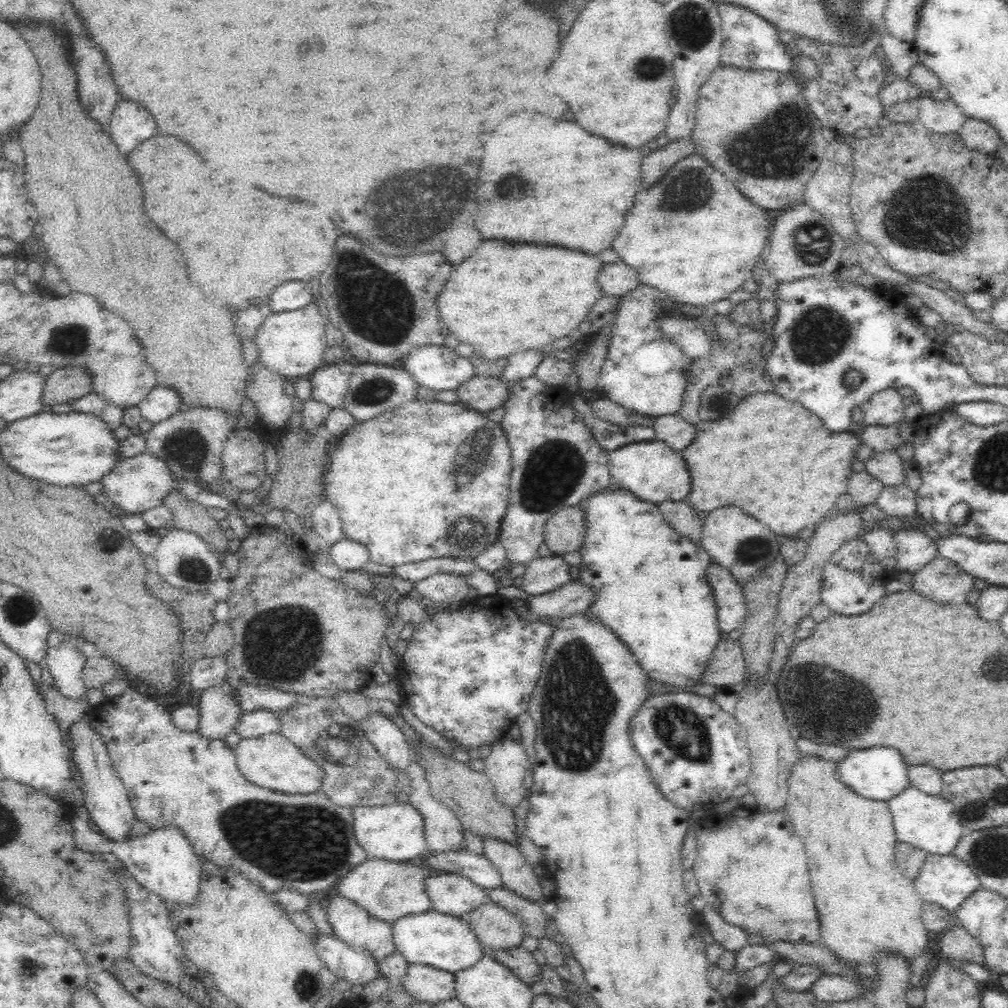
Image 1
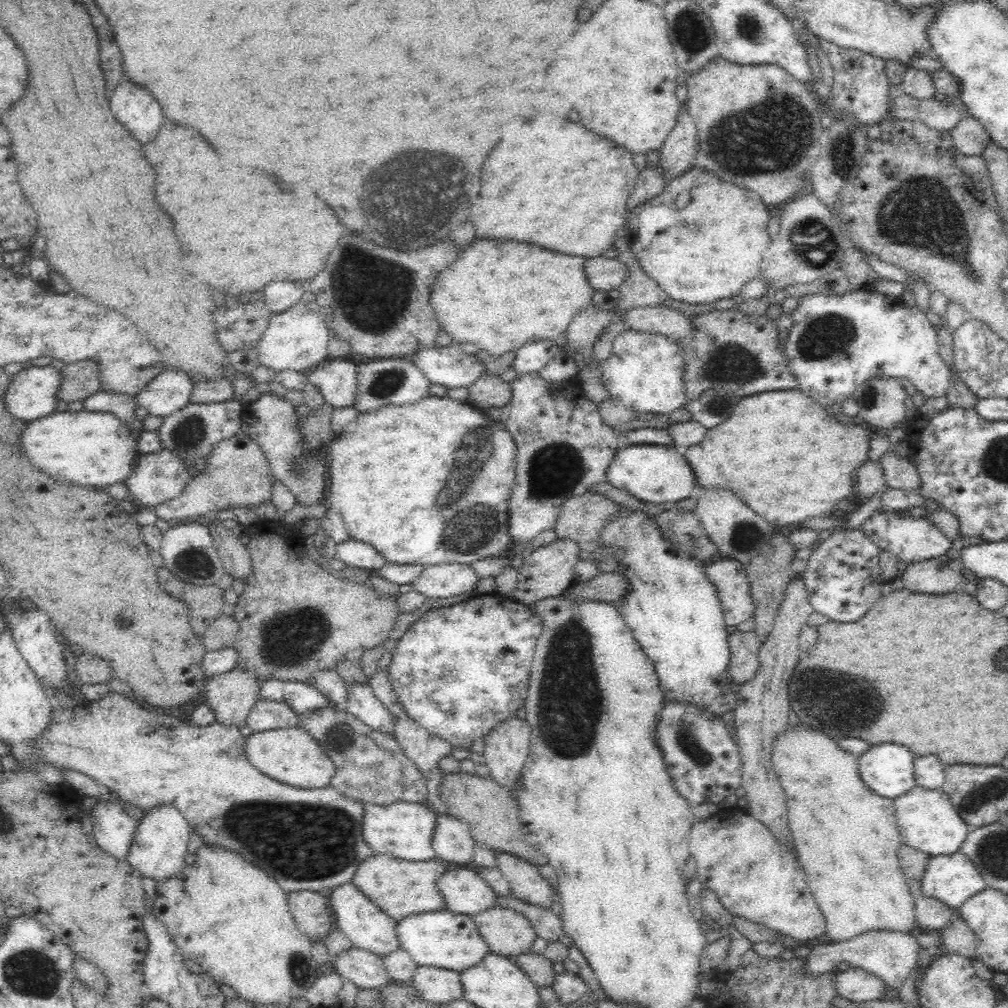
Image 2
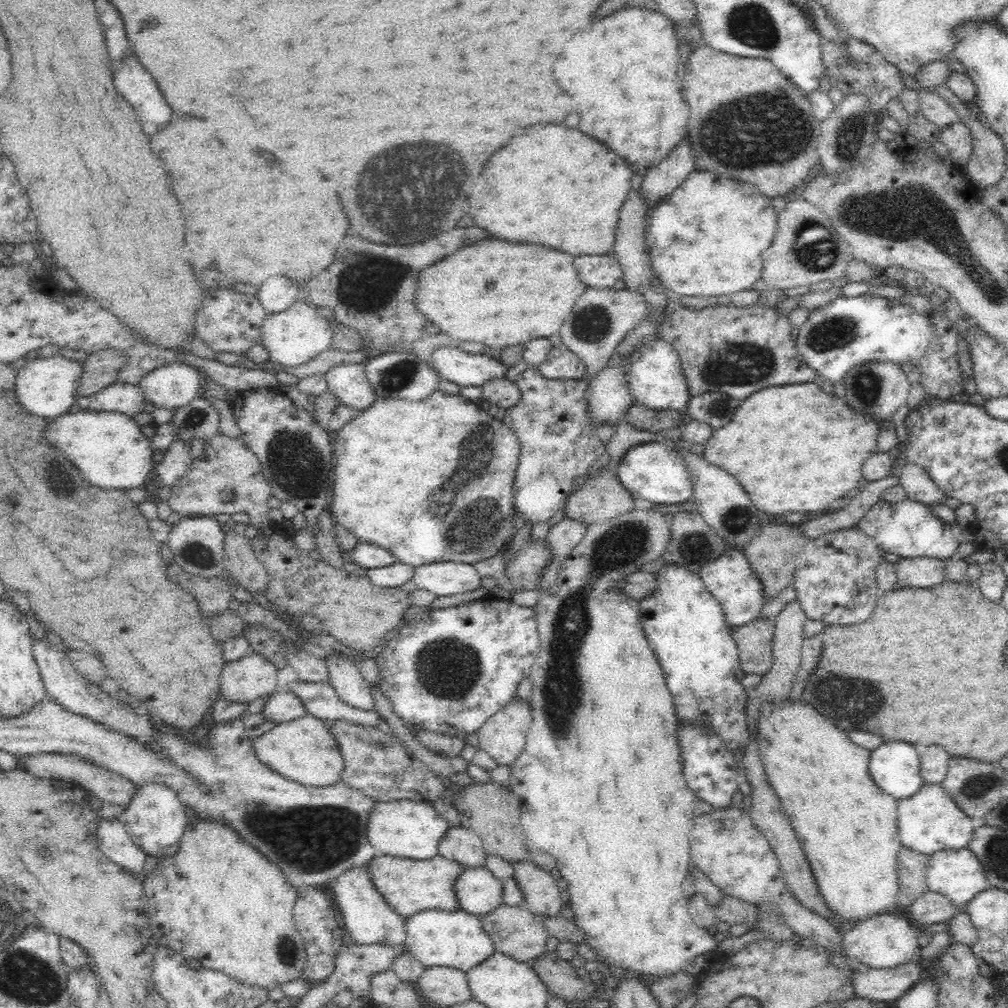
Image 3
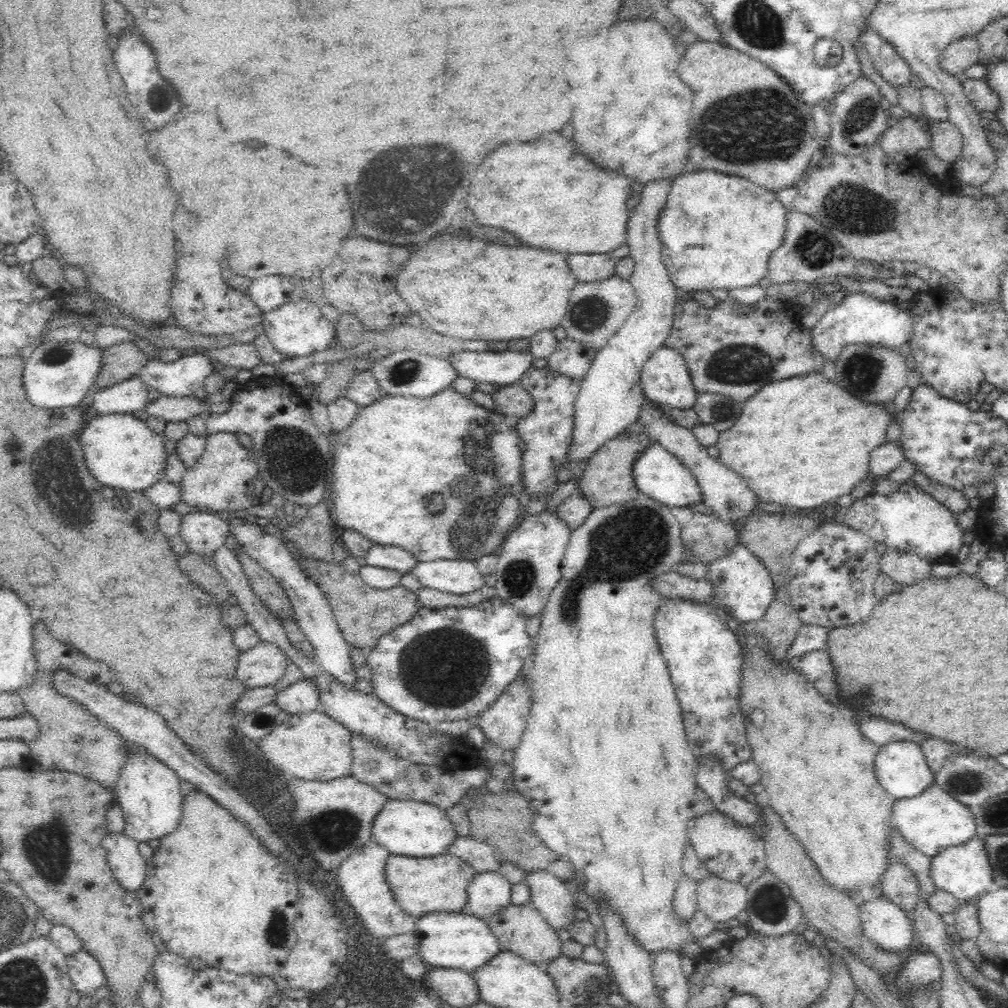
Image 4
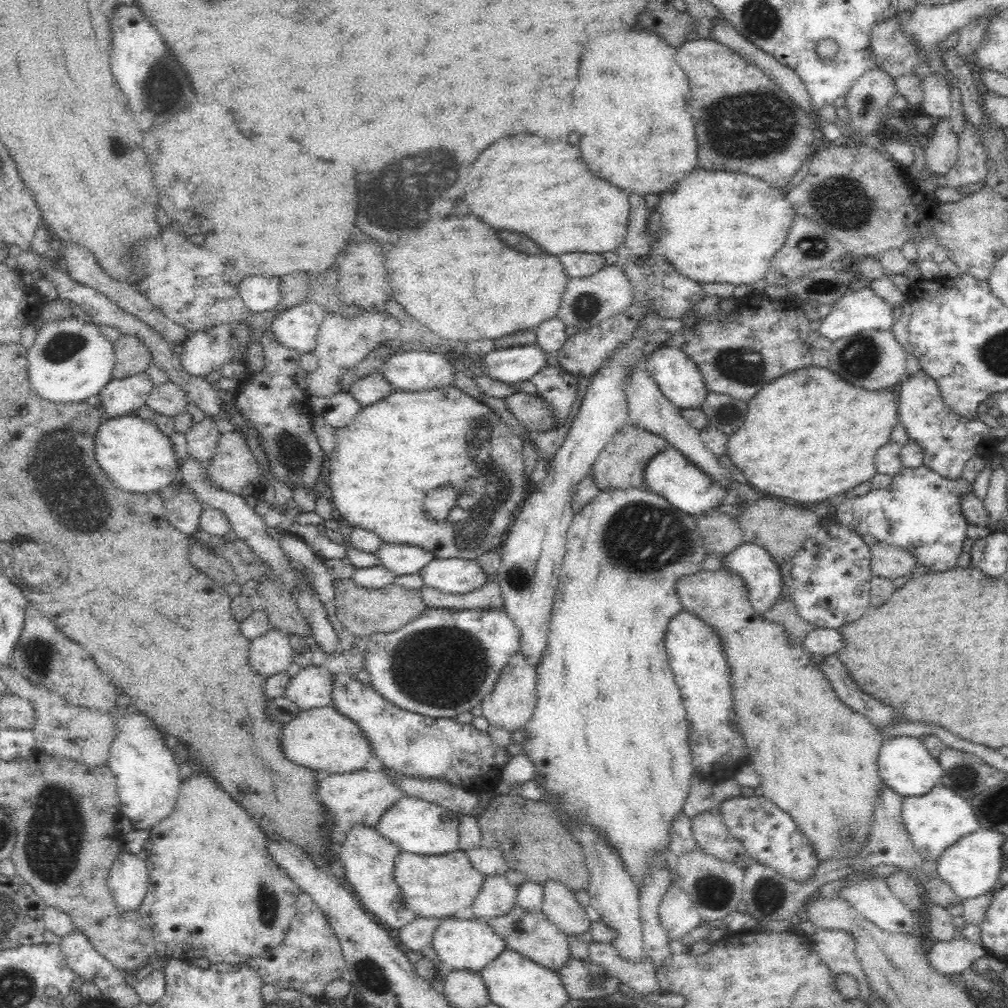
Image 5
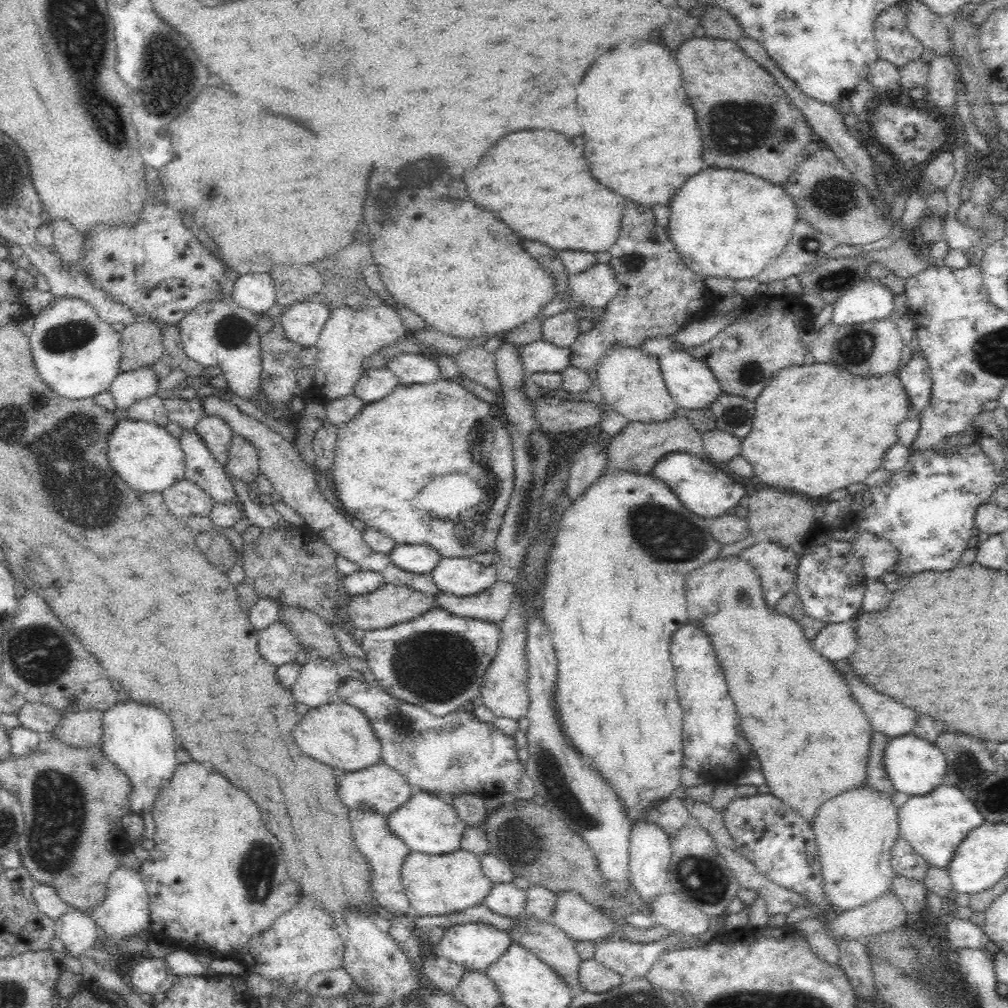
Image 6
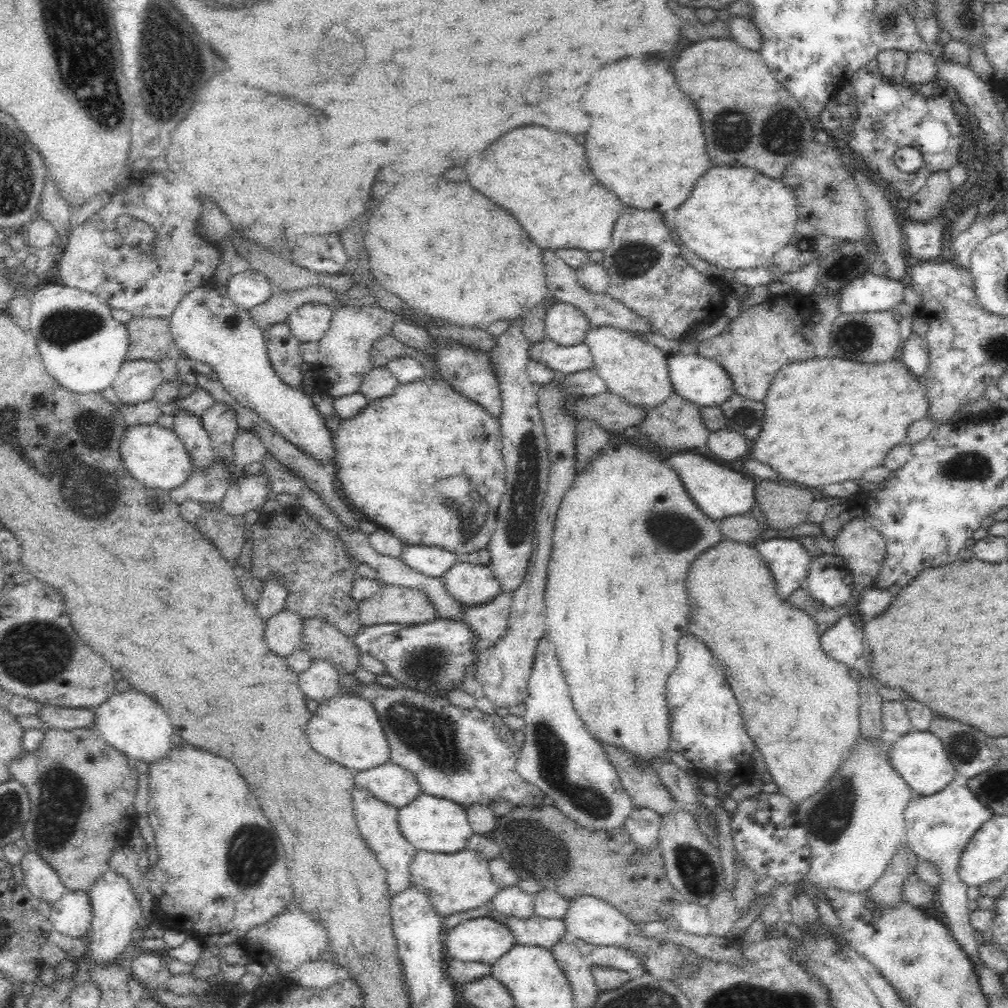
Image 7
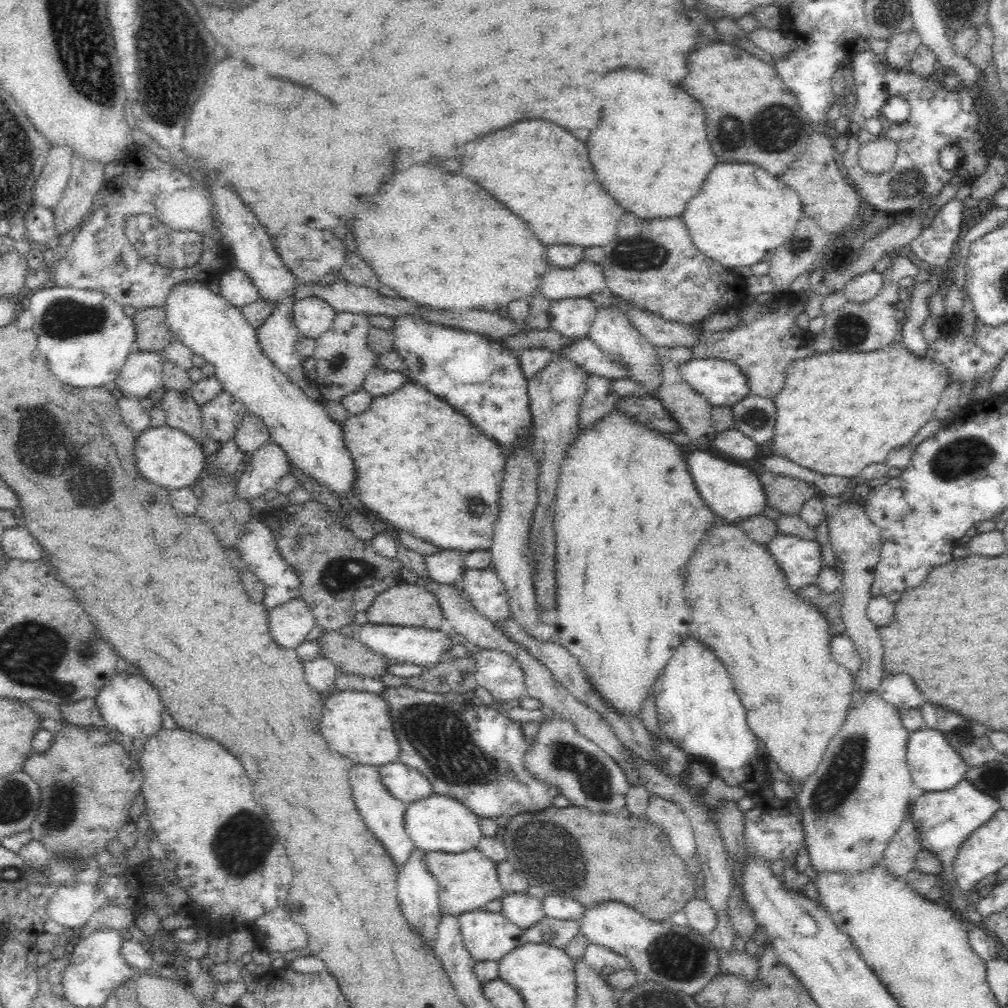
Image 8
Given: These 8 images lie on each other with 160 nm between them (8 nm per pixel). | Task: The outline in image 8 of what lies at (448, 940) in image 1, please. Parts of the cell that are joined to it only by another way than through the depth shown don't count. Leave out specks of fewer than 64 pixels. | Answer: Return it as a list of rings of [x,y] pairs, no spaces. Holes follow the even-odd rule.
[[[480,909],[459,914],[457,917],[464,947],[474,961],[499,961],[506,953],[524,942],[523,929],[510,922],[502,913]]]

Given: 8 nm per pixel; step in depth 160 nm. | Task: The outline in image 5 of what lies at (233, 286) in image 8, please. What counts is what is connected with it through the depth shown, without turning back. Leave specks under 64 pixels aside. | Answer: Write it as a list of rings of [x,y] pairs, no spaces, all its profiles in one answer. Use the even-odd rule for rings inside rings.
[[[248,276],[235,285],[238,293],[244,300],[252,313],[261,313],[264,311],[274,310],[275,306],[280,304],[282,293],[280,293],[280,279],[277,276]]]

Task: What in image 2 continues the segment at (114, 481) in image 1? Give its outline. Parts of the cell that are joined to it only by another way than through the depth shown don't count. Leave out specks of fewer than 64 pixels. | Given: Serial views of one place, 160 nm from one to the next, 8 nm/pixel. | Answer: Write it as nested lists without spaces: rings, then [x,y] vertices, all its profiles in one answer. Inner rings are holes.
[[[160,449],[159,451],[140,454],[137,458],[136,466],[132,468],[130,476],[122,483],[128,487],[130,502],[138,508],[154,508],[157,504],[162,504],[168,499],[173,499],[184,494],[187,484],[191,481],[190,475],[186,471],[186,464],[176,456],[174,452]]]

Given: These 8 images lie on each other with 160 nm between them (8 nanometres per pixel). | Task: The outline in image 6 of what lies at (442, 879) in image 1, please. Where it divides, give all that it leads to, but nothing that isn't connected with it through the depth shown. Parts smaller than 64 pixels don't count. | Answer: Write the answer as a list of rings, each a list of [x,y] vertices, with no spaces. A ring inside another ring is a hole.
[[[496,882],[484,896],[481,904],[502,916],[516,918],[520,914],[525,914],[526,891],[512,882]]]

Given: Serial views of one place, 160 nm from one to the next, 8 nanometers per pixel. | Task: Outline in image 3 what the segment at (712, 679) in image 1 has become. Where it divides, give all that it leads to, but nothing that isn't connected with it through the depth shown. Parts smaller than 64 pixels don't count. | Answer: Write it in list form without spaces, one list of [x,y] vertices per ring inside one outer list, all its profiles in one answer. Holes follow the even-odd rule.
[[[771,619],[751,620],[739,627],[732,627],[732,638],[736,641],[739,650],[740,669],[744,674],[764,675],[770,666],[772,636],[774,625]]]

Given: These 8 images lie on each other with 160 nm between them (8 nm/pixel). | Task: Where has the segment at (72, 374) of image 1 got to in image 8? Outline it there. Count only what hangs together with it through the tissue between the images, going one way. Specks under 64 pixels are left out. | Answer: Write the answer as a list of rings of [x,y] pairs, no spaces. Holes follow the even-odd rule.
[[[146,308],[138,310],[133,316],[134,350],[140,352],[162,351],[175,341],[165,319],[163,308]]]

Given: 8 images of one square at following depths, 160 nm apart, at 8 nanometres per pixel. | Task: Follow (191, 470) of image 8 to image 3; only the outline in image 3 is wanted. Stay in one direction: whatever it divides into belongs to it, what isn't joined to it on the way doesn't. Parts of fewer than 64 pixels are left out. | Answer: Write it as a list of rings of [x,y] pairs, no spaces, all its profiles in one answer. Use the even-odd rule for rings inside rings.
[[[71,410],[50,419],[44,428],[44,443],[54,444],[62,455],[76,466],[82,476],[103,489],[144,487],[152,470],[153,450],[150,437],[142,435],[133,418],[119,412]]]

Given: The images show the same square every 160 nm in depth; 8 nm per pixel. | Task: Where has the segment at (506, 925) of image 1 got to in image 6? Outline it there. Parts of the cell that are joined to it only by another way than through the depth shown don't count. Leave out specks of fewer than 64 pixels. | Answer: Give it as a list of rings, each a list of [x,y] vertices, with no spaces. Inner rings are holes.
[[[520,914],[520,916],[512,919],[514,919],[514,926],[508,930],[512,942],[518,943],[520,947],[526,948],[542,962],[550,965],[552,970],[558,973],[575,993],[578,992],[578,966],[583,960],[575,949],[575,940],[548,920],[534,920],[527,914]]]

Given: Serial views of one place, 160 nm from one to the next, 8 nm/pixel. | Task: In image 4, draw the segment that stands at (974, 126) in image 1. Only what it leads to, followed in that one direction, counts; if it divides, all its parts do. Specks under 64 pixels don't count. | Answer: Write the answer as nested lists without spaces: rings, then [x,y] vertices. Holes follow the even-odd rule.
[[[949,120],[935,121],[928,132],[931,136],[930,147],[938,158],[953,163],[960,156],[963,136],[955,124]]]

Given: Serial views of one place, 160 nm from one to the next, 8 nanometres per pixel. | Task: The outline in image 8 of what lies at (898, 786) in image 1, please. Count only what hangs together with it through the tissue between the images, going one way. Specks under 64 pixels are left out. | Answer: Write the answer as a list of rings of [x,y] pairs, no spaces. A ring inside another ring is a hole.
[[[928,728],[913,731],[909,734],[906,749],[906,763],[916,792],[950,790],[965,780],[969,767],[962,761],[957,750],[949,746],[949,742],[946,741],[942,732]]]

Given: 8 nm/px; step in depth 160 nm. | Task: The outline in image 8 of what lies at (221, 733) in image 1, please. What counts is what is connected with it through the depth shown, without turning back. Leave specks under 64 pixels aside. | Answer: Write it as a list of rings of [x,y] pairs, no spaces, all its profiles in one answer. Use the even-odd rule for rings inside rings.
[[[296,597],[268,611],[269,633],[284,648],[294,649],[304,642],[315,626],[310,607]]]

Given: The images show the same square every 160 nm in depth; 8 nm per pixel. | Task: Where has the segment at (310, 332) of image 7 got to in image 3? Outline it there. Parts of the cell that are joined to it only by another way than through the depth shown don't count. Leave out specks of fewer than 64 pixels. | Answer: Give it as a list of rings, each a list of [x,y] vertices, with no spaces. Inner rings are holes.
[[[303,296],[294,305],[277,313],[268,313],[261,328],[259,343],[268,351],[269,362],[294,368],[310,362],[328,348],[331,348],[333,323],[318,313],[318,307],[313,306]]]

